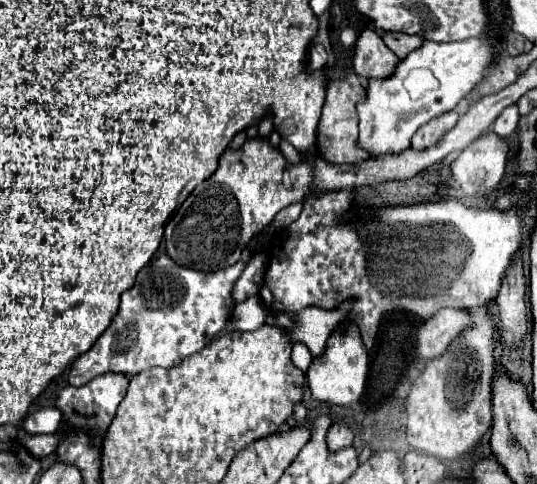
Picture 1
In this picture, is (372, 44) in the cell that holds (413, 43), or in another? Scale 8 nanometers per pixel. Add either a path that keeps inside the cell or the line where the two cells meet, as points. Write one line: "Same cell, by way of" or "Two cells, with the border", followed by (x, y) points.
Two cells, with the border (380, 32), (386, 46), (401, 61)

